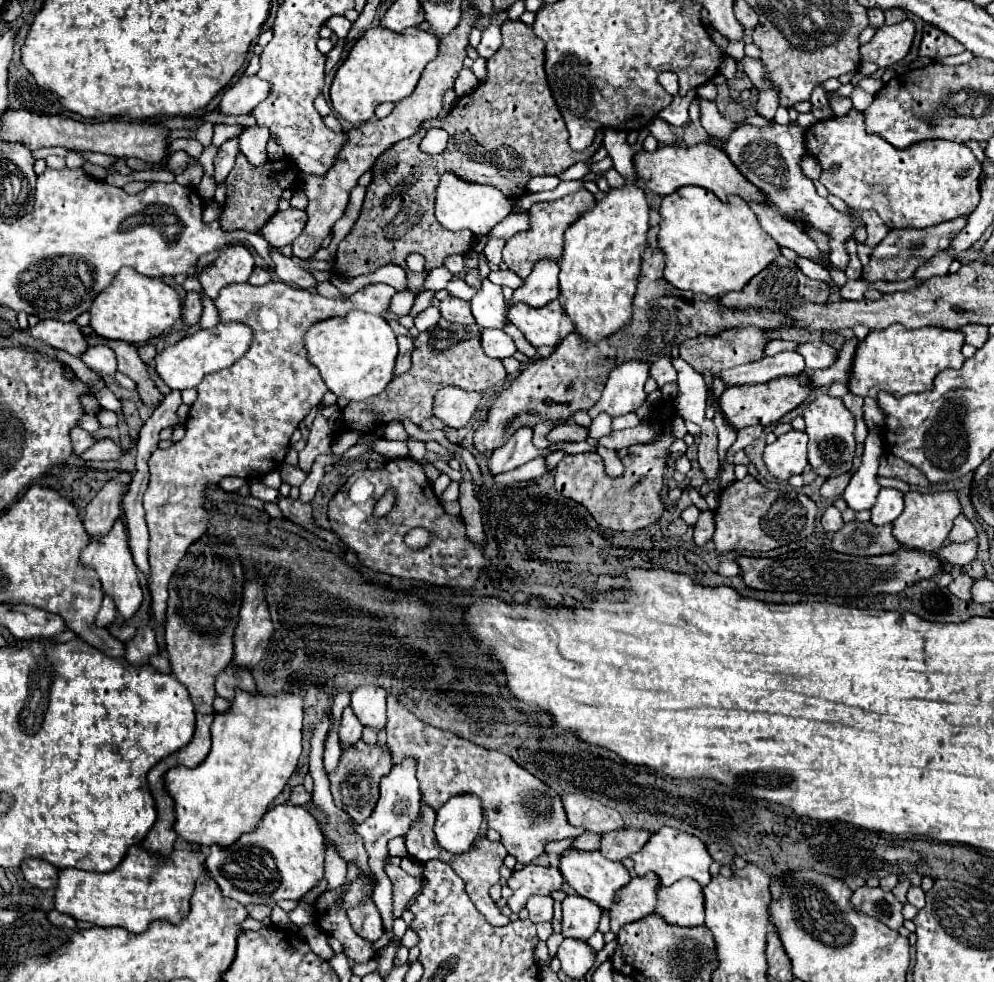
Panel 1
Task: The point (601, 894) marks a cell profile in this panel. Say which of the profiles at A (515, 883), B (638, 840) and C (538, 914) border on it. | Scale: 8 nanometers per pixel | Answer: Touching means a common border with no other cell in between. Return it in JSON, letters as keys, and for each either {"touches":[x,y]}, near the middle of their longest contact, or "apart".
{"A":{"touches":[561,873]},"B":{"touches":[607,857]},"C":"apart"}

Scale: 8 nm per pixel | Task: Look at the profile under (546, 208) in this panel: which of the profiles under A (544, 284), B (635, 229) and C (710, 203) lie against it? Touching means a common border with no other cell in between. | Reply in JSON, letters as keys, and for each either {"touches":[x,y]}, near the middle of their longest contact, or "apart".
{"A":{"touches":[537,261]},"B":{"touches":[574,223]},"C":"apart"}

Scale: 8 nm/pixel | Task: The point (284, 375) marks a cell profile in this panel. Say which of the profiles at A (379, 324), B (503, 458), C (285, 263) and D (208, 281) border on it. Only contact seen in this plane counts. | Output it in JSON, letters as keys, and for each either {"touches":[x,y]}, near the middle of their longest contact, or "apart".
{"A":{"touches":[327,319]},"B":"apart","C":{"touches":[292,285]},"D":{"touches":[227,286]}}

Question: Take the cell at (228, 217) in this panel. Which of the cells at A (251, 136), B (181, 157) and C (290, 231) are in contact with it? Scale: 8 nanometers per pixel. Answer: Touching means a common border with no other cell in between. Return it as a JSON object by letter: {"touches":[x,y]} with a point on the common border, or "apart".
{"A":{"touches":[251,163]},"B":"apart","C":{"touches":[267,220]}}

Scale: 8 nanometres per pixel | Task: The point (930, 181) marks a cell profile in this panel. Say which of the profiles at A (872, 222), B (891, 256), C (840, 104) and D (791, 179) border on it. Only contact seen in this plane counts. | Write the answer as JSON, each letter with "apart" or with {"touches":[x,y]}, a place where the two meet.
{"A":{"touches":[877,215]},"B":{"touches":[930,225]},"C":{"touches":[844,113]},"D":{"touches":[803,139]}}

